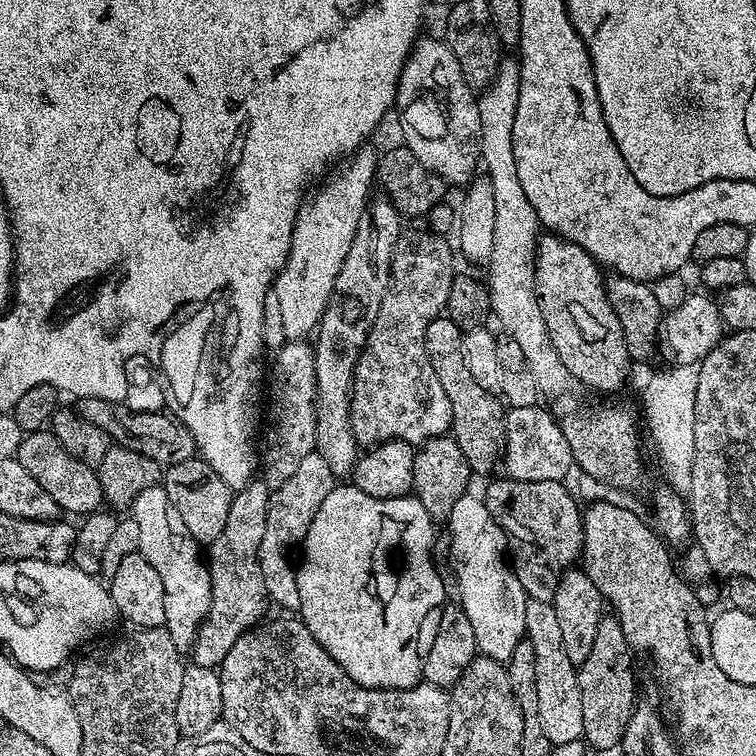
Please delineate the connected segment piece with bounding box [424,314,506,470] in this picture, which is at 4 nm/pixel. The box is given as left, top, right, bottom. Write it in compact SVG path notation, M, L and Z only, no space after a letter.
M448 315L435 316L430 326L426 326L424 350L432 364L435 380L439 382L440 389L446 394L452 407L451 435L458 442L462 454L466 454L468 467L479 469L480 448L484 448L486 455L492 456L505 447L505 405L493 393L482 390L482 386L474 382L468 367L461 362L464 354L464 332Z

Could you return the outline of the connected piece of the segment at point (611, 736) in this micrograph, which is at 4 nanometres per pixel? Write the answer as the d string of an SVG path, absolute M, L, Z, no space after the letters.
M615 614L601 615L598 634L594 637L594 646L590 646L590 654L586 654L584 661L578 665L576 674L582 698L583 739L588 740L589 746L597 748L600 752L621 747L626 726L632 717L632 710L638 703L632 659L634 653L626 642L626 634L622 634L618 618Z

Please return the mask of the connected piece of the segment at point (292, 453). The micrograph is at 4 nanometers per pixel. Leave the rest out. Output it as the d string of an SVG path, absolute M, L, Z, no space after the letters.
M288 342L283 348L275 353L276 365L272 368L272 401L267 401L266 416L268 412L268 445L262 448L262 476L269 485L275 486L286 482L286 478L290 478L290 474L294 474L294 470L298 466L298 462L302 462L302 458L306 458L306 454L310 454L315 449L315 422L316 422L316 378L315 378L315 354L311 347L308 348L304 342Z

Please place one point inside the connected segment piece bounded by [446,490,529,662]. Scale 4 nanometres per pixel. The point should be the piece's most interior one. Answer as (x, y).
(493, 599)

